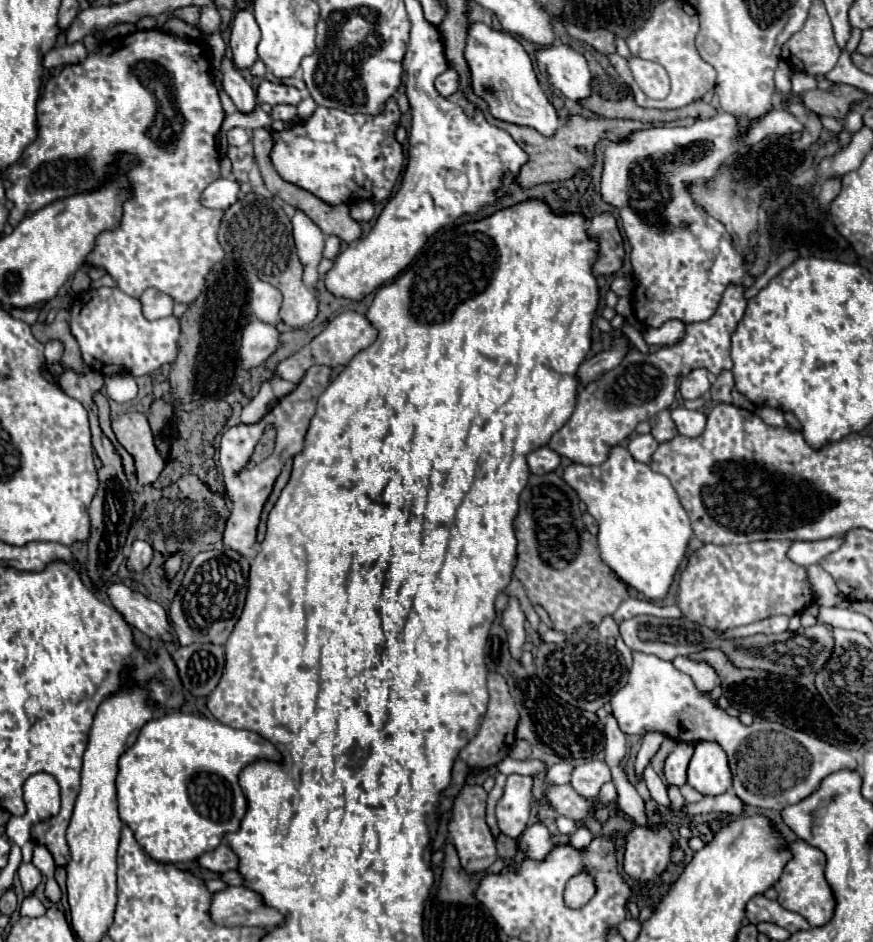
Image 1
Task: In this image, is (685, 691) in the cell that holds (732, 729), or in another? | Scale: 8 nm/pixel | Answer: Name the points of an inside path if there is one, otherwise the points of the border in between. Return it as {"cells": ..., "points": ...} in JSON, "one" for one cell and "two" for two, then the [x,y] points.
{"cells":"one","points":[[708,712]]}

